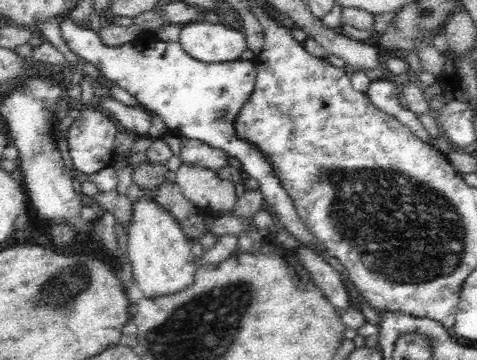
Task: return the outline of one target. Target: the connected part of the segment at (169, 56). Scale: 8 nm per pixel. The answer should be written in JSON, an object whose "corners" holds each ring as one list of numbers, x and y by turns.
{"corners":[[71,18,65,20,61,25,61,32,67,46,77,57,82,57,84,61,95,65,100,71,101,79,125,89,136,102,145,106,151,113,157,114,171,133,181,138,205,142,239,159,244,177,253,177,259,182,266,209,271,213,276,225,295,236,301,242,300,247,309,248,312,245,315,247,311,250,317,253,321,253,321,250,326,251,327,247,319,243,298,216,291,196,283,188,271,162,267,162,259,148,235,135,235,117,255,89,255,60,239,58,230,62,201,62,191,58,183,50,181,43,159,41,155,39,152,31,144,32,144,36,139,36,130,43,109,47,102,43,97,31,87,29,85,25,77,24]]}

